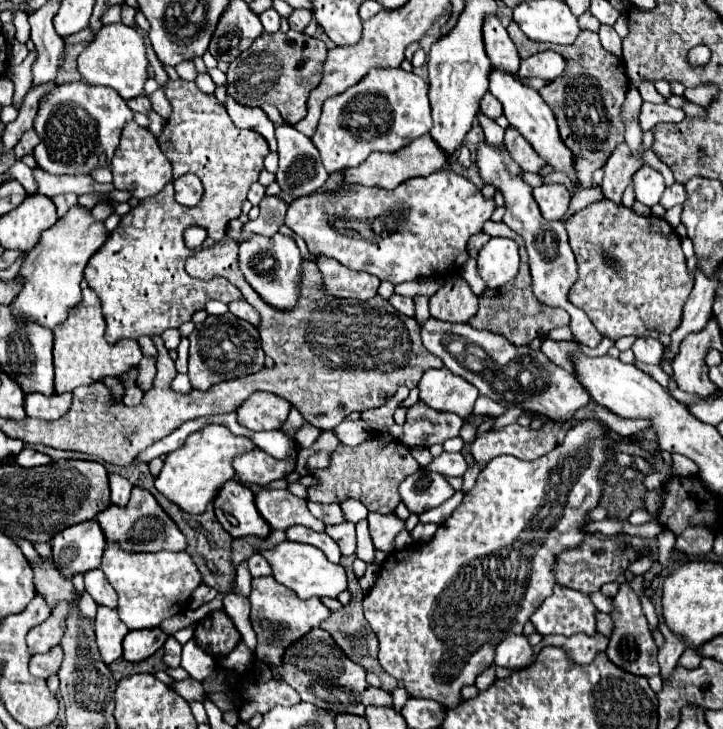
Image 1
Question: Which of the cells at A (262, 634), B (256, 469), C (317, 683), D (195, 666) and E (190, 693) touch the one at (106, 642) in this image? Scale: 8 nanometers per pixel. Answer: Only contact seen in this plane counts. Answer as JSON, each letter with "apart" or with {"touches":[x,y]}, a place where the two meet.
{"A":"apart","B":"apart","C":"apart","D":"apart","E":"apart"}

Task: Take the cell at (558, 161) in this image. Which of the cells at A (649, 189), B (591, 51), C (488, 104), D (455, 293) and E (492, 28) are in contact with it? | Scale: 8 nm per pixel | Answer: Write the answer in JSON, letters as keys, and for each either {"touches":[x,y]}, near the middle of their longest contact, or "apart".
{"A":"apart","B":{"touches":[562,141]},"C":{"touches":[497,99]},"D":"apart","E":{"touches":[505,68]}}

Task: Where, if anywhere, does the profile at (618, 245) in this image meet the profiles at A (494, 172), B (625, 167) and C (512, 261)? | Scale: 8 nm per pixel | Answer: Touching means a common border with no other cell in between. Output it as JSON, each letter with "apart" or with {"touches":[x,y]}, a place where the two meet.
{"A":{"touches":[574,281]},"B":{"touches":[613,202]},"C":"apart"}

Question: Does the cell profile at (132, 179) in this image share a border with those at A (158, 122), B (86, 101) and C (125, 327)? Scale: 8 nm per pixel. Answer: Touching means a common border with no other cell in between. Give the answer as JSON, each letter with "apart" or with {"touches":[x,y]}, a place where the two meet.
{"A":{"touches":[152,133]},"B":{"touches":[115,150]},"C":{"touches":[171,171]}}

